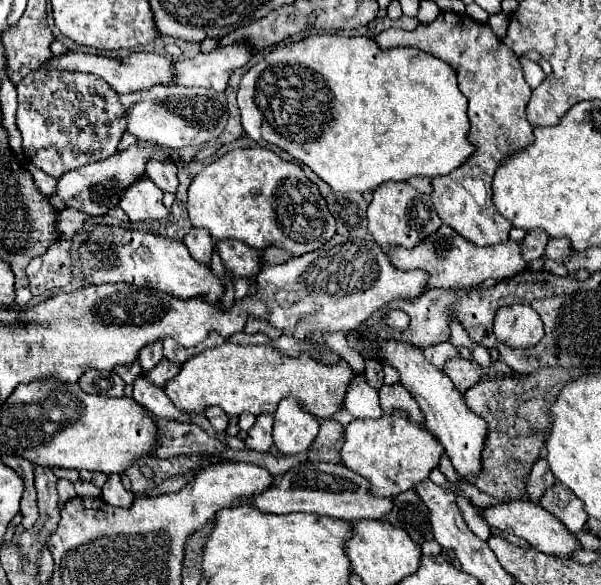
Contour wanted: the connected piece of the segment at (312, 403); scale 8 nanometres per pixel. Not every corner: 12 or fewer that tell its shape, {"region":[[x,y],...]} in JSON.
{"region":[[223,342],[163,390],[205,416],[273,414],[283,398],[331,418],[355,372],[309,354]]}

